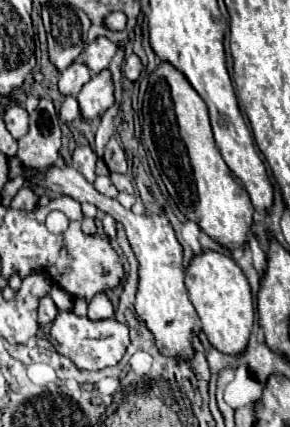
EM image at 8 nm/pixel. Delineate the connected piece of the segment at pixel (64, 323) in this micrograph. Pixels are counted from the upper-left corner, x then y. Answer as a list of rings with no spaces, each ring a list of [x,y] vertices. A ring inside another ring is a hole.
[[[59,310],[49,326],[49,338],[57,352],[65,354],[79,370],[95,372],[115,366],[123,358],[129,346],[129,328],[115,318],[93,322],[89,316],[77,316],[73,310]]]

